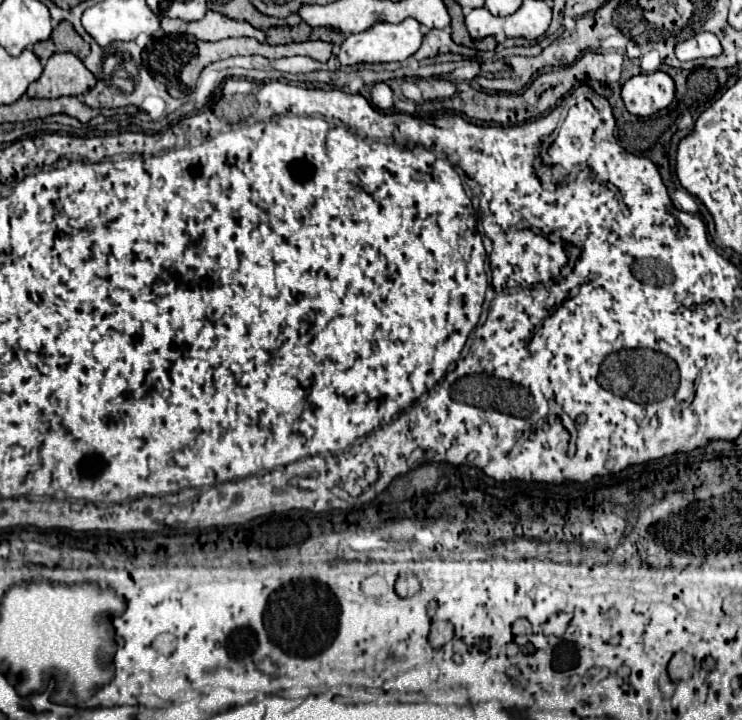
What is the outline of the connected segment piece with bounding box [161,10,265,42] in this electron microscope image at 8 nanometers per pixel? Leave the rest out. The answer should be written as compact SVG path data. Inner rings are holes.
M211 10L201 20L195 20L195 22L163 18L161 28L165 32L191 34L191 36L195 36L199 40L207 40L207 42L217 42L223 38L237 38L237 36L249 36L259 42L265 40L263 30L253 28L249 22L233 20L233 18L227 18L227 16L223 16L219 12L211 12Z

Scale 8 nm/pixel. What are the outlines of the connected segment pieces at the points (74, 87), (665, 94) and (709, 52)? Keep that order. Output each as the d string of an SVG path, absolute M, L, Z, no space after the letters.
M57 52L47 60L43 74L27 88L27 96L81 96L91 90L95 82L95 76L75 54Z
M657 70L629 78L621 88L625 108L637 116L651 116L667 108L675 96L675 84L669 74Z
M701 32L695 34L693 38L681 42L675 46L675 56L679 60L695 60L695 58L711 58L719 56L723 52L719 40L711 32Z

